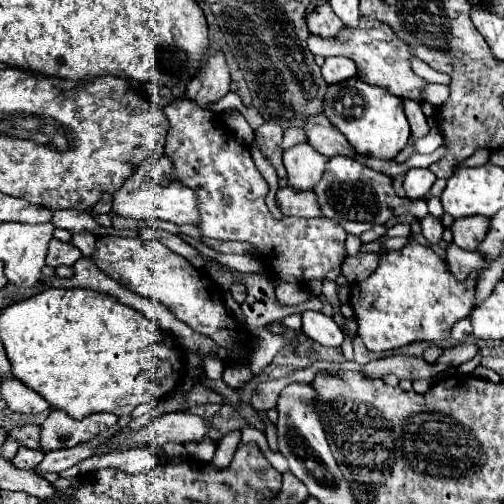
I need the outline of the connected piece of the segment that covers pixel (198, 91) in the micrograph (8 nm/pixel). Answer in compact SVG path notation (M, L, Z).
M216 53L208 59L208 63L204 65L204 71L198 77L190 79L190 83L186 85L184 97L196 103L198 107L208 109L216 101L220 101L228 91L230 91L228 65L224 55Z

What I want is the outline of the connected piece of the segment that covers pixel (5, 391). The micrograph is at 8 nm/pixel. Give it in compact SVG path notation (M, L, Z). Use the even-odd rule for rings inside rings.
M14 377L2 383L2 395L6 397L8 407L18 413L42 413L50 409L50 405L40 395L36 395L32 389L28 389Z

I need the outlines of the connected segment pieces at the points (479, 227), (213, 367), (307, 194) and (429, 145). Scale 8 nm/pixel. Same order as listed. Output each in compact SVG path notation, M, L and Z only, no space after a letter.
M480 215L456 219L452 225L454 243L466 251L476 251L488 233L488 223L490 219L484 219Z
M206 357L204 359L204 367L206 367L206 377L208 379L220 379L222 377L222 371L224 371L224 363L222 361Z
M278 187L276 207L288 217L322 217L316 195L312 191L296 191L292 187Z
M439 127L431 128L428 135L415 140L414 152L420 154L431 154L443 143L443 136Z

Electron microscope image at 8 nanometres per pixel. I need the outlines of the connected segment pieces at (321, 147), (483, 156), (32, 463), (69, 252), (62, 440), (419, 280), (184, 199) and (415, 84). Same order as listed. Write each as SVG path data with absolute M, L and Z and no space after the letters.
M316 115L312 117L312 121L308 121L310 125L306 135L308 135L308 143L322 155L326 157L350 157L350 159L358 159L358 153L354 151L354 147L346 141L346 137L324 117L324 115Z
M476 149L476 153L472 157L468 157L462 165L464 167L474 167L474 165L484 165L490 157L490 151L488 149Z
M20 447L16 457L12 459L12 463L18 469L34 469L42 459L44 459L44 455L40 451L34 451L34 449L28 449L28 447Z
M58 239L50 241L50 249L46 255L46 265L60 267L60 265L74 265L82 253L72 243L62 243Z
M52 409L52 413L40 425L40 451L48 453L56 449L74 447L110 429L116 421L118 417L112 413L92 413L76 421L66 411Z
M416 239L390 253L382 253L378 269L370 279L358 283L358 291L350 291L350 305L358 323L358 335L370 351L384 353L416 341L444 341L456 321L468 317L474 309L474 293L478 271L458 281L442 263L442 259Z
M166 155L158 159L146 159L140 163L132 177L126 179L122 189L114 195L112 201L112 213L120 217L132 217L132 219L148 219L148 221L170 221L176 225L194 225L198 221L198 203L196 193L180 183L172 183L166 177L172 173L172 163L166 159Z
M362 15L356 29L344 27L344 31L340 31L340 35L336 35L336 39L320 39L318 35L310 35L308 49L314 55L322 55L322 57L342 55L342 57L354 59L360 81L364 81L368 85L378 85L378 87L386 89L388 93L398 95L402 99L412 99L418 103L426 101L422 95L426 81L420 79L412 71L412 67L410 67L412 53L408 51L408 45L400 43L400 39L396 39L394 31L386 23L376 23L376 19L368 19Z

